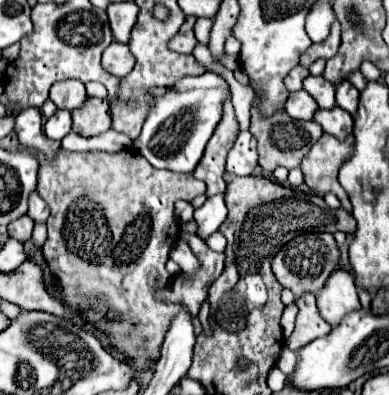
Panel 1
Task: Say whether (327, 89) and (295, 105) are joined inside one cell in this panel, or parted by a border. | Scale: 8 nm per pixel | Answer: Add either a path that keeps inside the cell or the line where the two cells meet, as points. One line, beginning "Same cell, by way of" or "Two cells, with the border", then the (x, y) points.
Two cells, with the border (303, 89), (306, 90), (306, 92), (308, 92), (308, 94), (310, 94), (310, 96), (312, 96), (312, 98), (318, 103), (319, 109)

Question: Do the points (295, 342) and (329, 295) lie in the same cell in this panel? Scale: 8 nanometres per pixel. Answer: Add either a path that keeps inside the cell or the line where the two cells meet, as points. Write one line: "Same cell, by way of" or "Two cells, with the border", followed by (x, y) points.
Two cells, with the border (315, 293), (319, 313), (322, 315), (322, 318), (324, 318), (324, 320), (326, 320), (326, 322), (328, 322), (328, 324), (331, 324), (333, 327)

